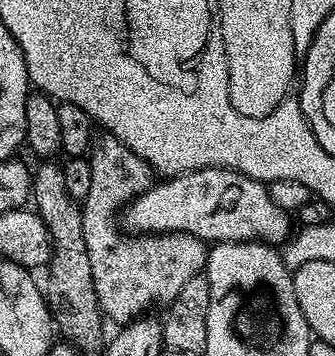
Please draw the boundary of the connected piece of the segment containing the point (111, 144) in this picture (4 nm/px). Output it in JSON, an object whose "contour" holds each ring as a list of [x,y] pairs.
{"contour":[[[105,135],[94,144],[87,160],[91,167],[91,191],[81,205],[83,219],[83,239],[87,255],[91,259],[91,275],[95,279],[95,295],[101,304],[101,312],[106,318],[118,321],[124,327],[153,311],[156,305],[168,306],[183,291],[187,279],[202,276],[205,261],[209,258],[206,242],[190,233],[154,233],[152,235],[126,235],[119,228],[119,211],[124,210],[130,201],[145,193],[155,184],[155,170],[139,155],[132,153],[125,144]]]}

